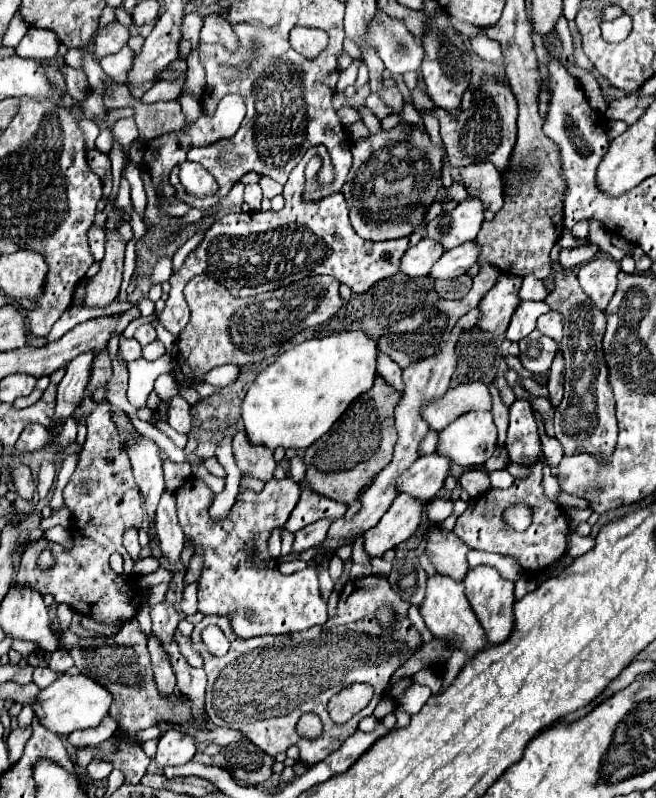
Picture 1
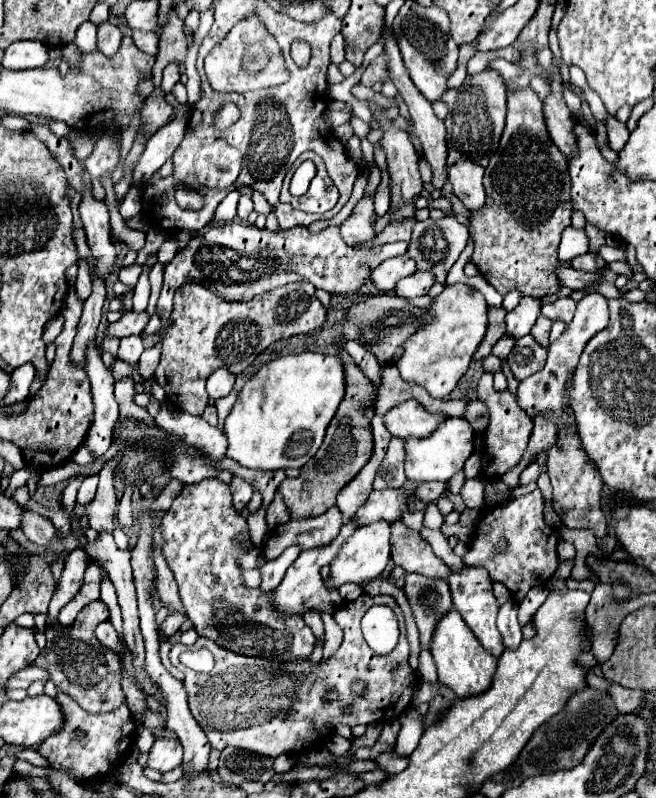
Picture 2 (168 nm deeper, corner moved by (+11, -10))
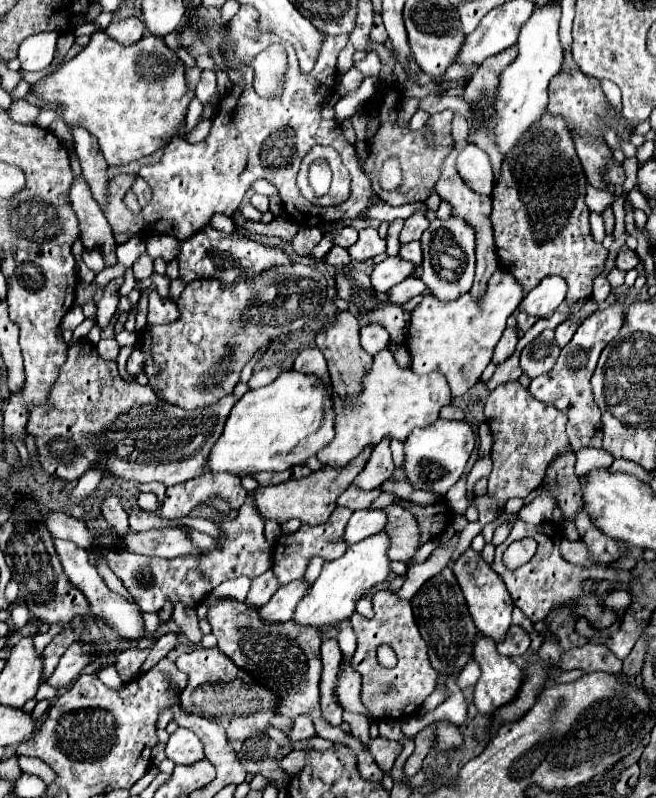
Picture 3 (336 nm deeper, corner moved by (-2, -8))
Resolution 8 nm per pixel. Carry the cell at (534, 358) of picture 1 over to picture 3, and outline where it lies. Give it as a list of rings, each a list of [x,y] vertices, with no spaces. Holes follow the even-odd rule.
[[[545,329],[521,351],[521,369],[525,375],[529,375],[529,379],[535,379],[547,373],[557,363],[557,357],[559,345],[553,337],[553,331]]]

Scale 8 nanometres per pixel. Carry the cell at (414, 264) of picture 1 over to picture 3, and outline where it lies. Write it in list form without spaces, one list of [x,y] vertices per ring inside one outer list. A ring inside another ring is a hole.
[[[387,257],[385,261],[381,261],[373,267],[371,283],[377,291],[387,293],[393,285],[407,279],[415,269],[417,269],[415,265],[411,265],[409,261],[405,261],[401,257]]]

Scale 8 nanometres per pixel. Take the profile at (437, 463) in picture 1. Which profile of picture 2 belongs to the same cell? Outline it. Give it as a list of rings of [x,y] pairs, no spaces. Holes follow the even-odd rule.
[[[384,489],[384,491],[372,491],[366,503],[354,513],[354,521],[358,527],[364,527],[372,521],[388,521],[402,517],[402,507],[410,501],[406,497],[404,489]]]

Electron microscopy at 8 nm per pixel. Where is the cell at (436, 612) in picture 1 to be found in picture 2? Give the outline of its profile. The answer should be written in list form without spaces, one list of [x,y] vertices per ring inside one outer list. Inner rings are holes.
[[[452,609],[444,619],[440,619],[436,627],[436,635],[432,637],[432,657],[438,667],[438,679],[448,685],[460,699],[480,695],[492,685],[492,677],[496,671],[498,659],[488,655],[484,647],[478,643],[474,633],[468,629],[468,625],[462,621],[460,613]]]

